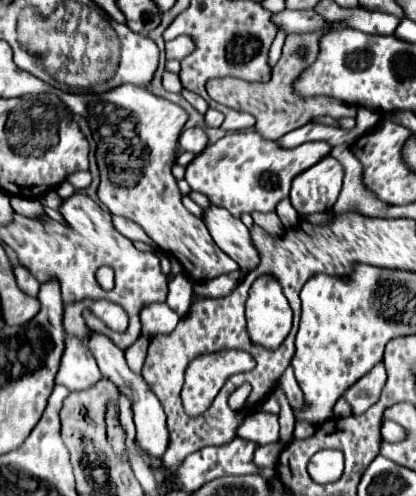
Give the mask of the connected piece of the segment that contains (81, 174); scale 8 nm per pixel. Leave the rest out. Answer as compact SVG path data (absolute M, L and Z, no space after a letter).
M77 171L68 176L69 181L76 190L87 188L92 182L92 176L89 171Z

